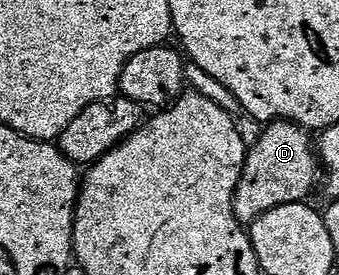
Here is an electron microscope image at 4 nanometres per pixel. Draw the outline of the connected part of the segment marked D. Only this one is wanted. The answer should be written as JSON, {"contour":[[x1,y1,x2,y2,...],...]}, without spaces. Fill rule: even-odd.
{"contour":[[272,121,264,129,267,130,247,150,247,162,235,192,235,214,244,223,256,221,273,207,306,202,315,184,321,181,317,145,308,130,292,121]]}

